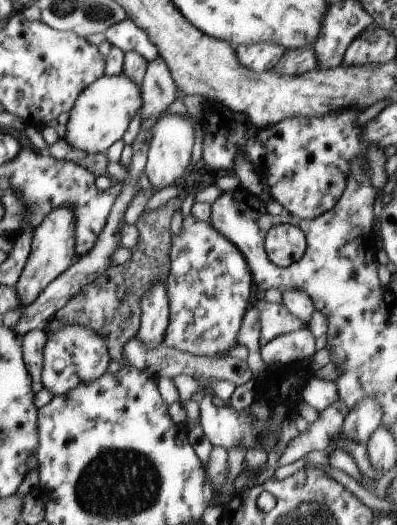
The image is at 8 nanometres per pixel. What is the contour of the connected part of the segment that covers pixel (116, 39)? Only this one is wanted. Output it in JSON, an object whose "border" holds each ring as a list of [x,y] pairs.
{"border":[[[131,19],[121,22],[121,24],[115,24],[113,28],[105,30],[103,33],[107,41],[112,45],[123,50],[126,53],[129,50],[135,50],[139,52],[147,62],[155,60],[157,56],[160,56],[159,51],[155,48],[152,40],[149,40],[147,32],[141,30],[135,22],[131,22]]]}

